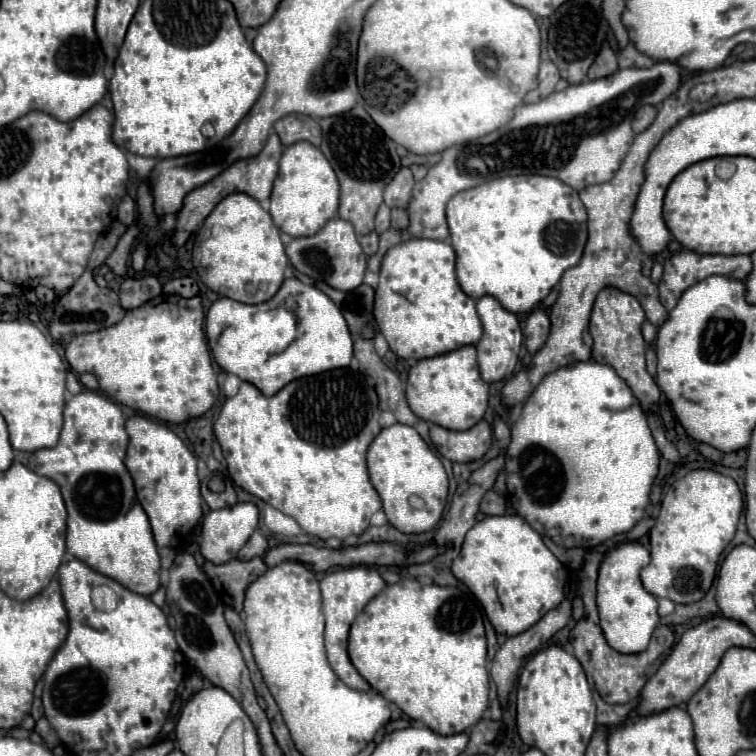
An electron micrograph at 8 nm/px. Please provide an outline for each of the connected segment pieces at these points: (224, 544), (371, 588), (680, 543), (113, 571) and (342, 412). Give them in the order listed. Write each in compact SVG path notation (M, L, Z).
M237 503L207 513L201 531L201 555L217 565L231 561L257 529L257 523L259 511L253 503Z
M347 567L347 569L337 569L333 573L327 573L321 579L321 593L323 593L323 613L325 613L325 657L329 659L333 671L337 677L349 685L351 689L357 691L367 691L369 683L357 673L357 669L351 665L349 655L347 655L347 635L349 627L355 621L357 613L363 611L363 607L385 587L383 577L379 575L377 569L371 567Z
M700 468L689 471L683 479L677 479L663 497L659 517L653 529L649 531L651 563L641 571L643 587L651 595L671 599L673 603L695 603L703 599L715 579L719 557L723 555L725 547L735 535L741 511L743 511L743 495L731 477L721 475L712 469Z
M83 391L75 395L63 411L63 431L57 447L39 449L29 457L29 469L37 475L53 479L63 493L67 505L67 551L81 559L95 571L119 581L133 593L149 597L159 589L160 557L151 535L149 519L139 503L135 503L135 489L129 471L125 469L124 457L128 445L125 417L117 403L95 393Z
M333 369L291 381L273 397L265 397L251 383L243 383L239 393L223 403L213 431L223 449L227 471L237 487L293 517L305 533L325 541L329 537L345 539L363 533L369 527L371 515L381 509L381 499L369 481L365 465L367 447L381 431L377 419L377 393L367 383L367 377L349 369Z

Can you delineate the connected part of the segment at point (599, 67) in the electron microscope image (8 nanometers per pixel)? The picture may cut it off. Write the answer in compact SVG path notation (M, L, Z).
M605 43L605 47L601 49L601 55L597 55L593 67L589 69L589 79L603 79L609 77L617 71L617 55L615 51L609 47L609 43Z

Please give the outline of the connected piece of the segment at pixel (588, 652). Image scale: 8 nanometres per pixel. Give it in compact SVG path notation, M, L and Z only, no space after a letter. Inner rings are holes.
M587 553L585 555L585 565L583 565L583 571L579 573L579 595L585 601L585 617L573 627L571 645L573 645L573 655L579 659L583 669L589 675L593 675L595 689L599 691L603 701L607 701L607 703L629 703L633 699L639 699L641 689L647 683L647 669L655 667L657 663L661 663L671 653L675 637L673 637L673 631L667 625L659 625L653 631L649 647L643 653L637 653L637 655L621 655L605 643L603 631L599 627L597 605L595 605L595 579L597 579L597 569L599 569L601 559L603 559L601 553Z

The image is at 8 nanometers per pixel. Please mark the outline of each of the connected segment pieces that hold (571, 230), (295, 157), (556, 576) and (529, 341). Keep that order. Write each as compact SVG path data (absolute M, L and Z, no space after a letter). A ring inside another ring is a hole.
M543 175L499 177L461 191L447 203L447 223L451 231L451 247L457 253L455 271L459 287L473 299L493 295L513 313L527 313L541 303L559 283L563 271L579 263L587 241L587 213L577 191L559 179Z
M295 143L287 147L279 161L279 173L271 193L271 217L275 225L291 237L315 235L329 219L337 215L339 183L333 167L311 143Z
M519 515L485 517L485 519L477 521L465 535L463 549L461 549L459 557L453 561L451 571L481 601L495 631L508 637L519 635L521 631L525 631L533 623L537 623L537 619L541 619L541 615L555 609L561 603L561 599L565 597L564 589L569 580L568 569L565 569L563 564L557 561L557 557L547 549L541 535Z
M535 309L527 323L525 323L525 347L529 353L535 353L541 349L541 345L545 343L547 335L549 335L549 327L551 327L551 321L549 321L549 315L543 311L543 309Z

